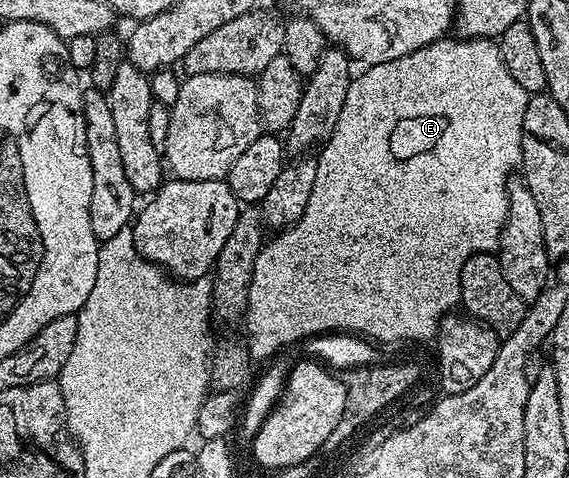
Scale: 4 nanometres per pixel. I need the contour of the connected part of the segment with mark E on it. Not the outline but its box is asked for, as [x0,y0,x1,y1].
[247,38,529,356]

